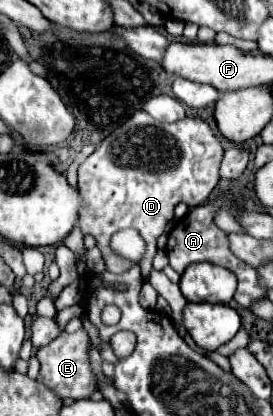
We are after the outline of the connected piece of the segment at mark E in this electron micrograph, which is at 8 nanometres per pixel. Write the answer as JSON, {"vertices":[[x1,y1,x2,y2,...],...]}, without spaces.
{"vertices":[[83,328,75,334,67,334,67,332,59,334,53,342,49,342,47,346,37,350,37,360,41,362,37,380,43,382,47,388,51,388,61,398,75,398,75,400,89,398,93,394,93,390,97,390,97,382,95,382,95,374,89,366,87,350,89,350,89,336]]}

